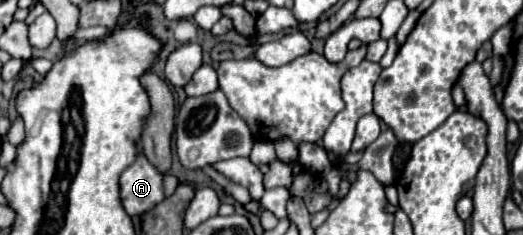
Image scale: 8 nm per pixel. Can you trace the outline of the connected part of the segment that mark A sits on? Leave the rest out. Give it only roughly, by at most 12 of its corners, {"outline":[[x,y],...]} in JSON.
{"outline":[[139,150],[121,174],[129,216],[153,210],[163,198],[163,178]]}

